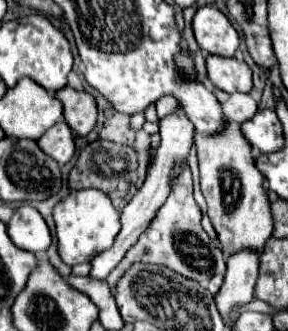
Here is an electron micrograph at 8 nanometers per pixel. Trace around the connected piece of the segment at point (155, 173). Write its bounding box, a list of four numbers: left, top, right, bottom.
[89,107,195,279]

